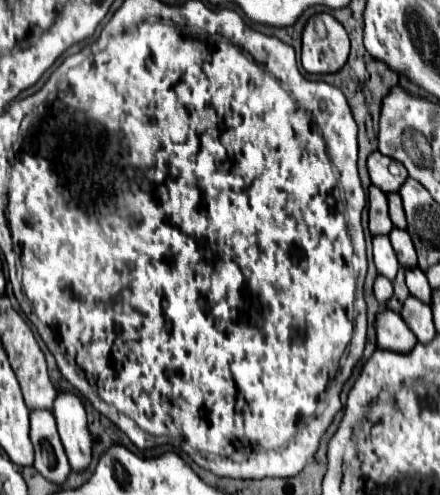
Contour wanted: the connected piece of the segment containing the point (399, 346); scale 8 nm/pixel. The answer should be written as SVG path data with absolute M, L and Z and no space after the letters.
M384 310L376 318L376 334L378 334L378 348L394 350L400 354L408 354L418 340L414 338L412 330L402 322L400 314L392 310Z

